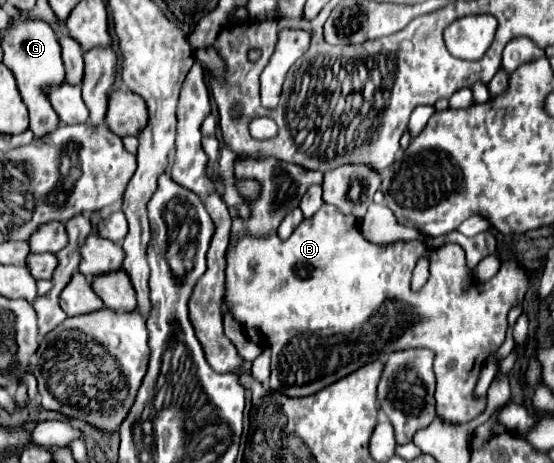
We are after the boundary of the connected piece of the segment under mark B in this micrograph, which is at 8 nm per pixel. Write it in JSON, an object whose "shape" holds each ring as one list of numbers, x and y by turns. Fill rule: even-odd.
{"shape":[[324,203,310,219,302,219,300,227,294,229,294,233,286,241,280,241,278,233,270,233,268,237,244,237,242,235,230,243,230,247,226,251,226,283,224,283,224,309,222,309,222,313,232,313,232,319,238,321,240,325,256,327,260,333,264,333,264,337,272,349,270,389,284,393,286,397,308,397,308,393,318,393,320,389,328,387,332,381,338,381,340,377,344,377,348,373,356,371,358,367,370,363,372,359,384,359,386,355,390,355,396,349,406,349,406,347,416,347,416,345,432,349,436,353,434,369,440,369,440,381,436,381,436,413,440,419,450,421,450,423,468,423,478,413,482,413,486,407,486,399,472,399,474,385,478,381,478,375,484,367,486,357,504,343,506,327,508,327,506,315,512,307,522,303,526,289,528,289,528,275,516,257,504,259,500,271,488,283,476,283,472,279,468,267,466,267,466,255,464,255,464,249,460,245,448,243,440,249,426,249,426,245,422,241,412,241,412,243,398,243,398,247,390,247,390,245,388,247,376,247,360,235,358,225,356,225,356,217,344,215,338,209,334,209,334,205],[422,255,430,257,430,279,426,281,426,285,418,293,414,293,410,289,410,277,412,277,412,269,414,269,416,261]]}

